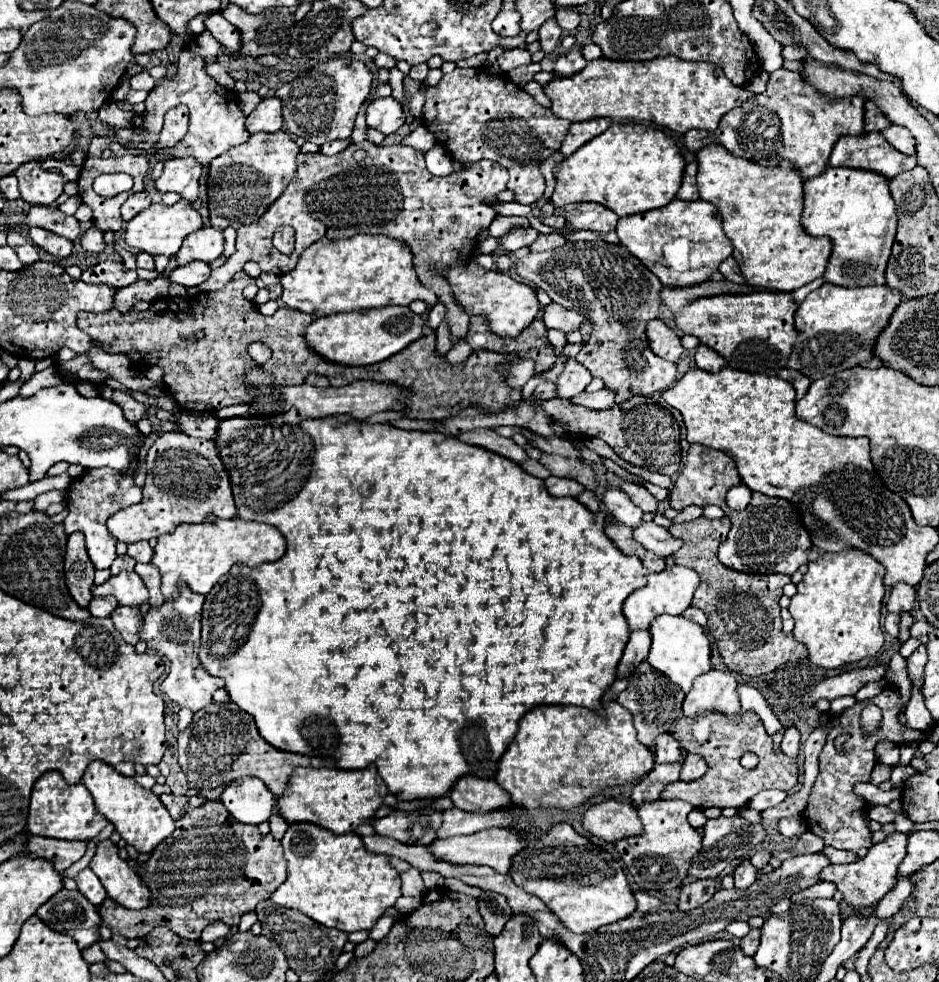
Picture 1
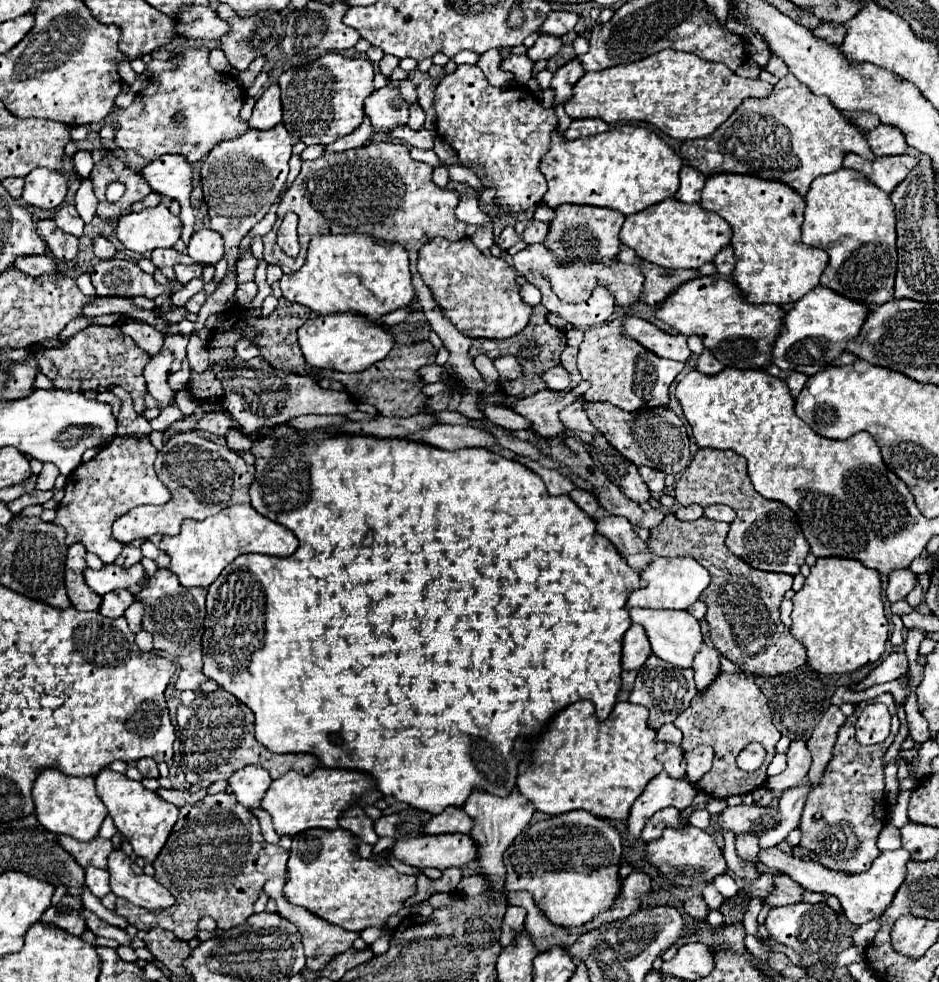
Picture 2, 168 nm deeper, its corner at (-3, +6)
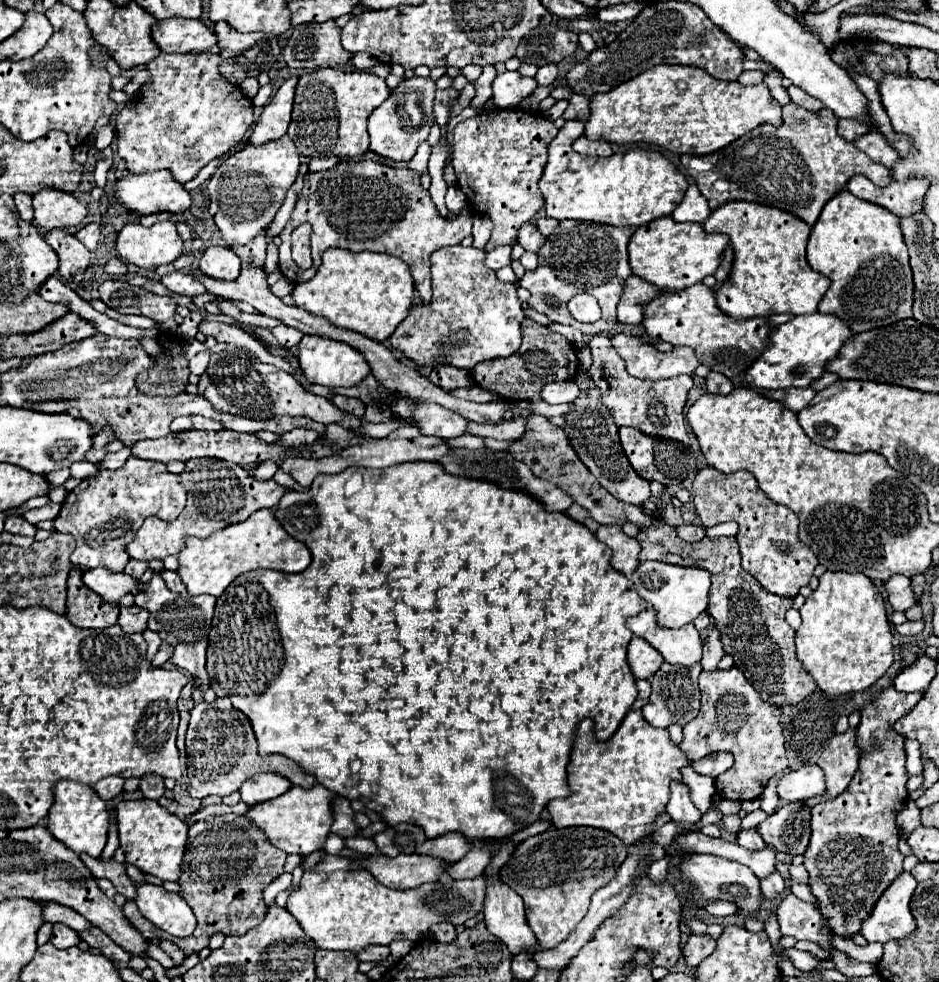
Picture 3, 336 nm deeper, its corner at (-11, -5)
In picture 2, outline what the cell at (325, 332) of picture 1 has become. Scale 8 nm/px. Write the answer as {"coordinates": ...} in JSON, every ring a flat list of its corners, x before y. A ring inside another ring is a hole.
{"coordinates":[[346,312,346,314,308,318,306,324,298,328,298,344,306,364,312,368,338,370,338,372,362,372,370,368,374,362,382,360,392,350,394,338,382,326,372,324,368,318]]}

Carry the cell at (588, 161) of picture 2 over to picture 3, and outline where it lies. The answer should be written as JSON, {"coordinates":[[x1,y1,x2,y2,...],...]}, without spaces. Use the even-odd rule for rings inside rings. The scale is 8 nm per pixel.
{"coordinates":[[568,119,548,145,548,163,540,179,540,191,546,199,546,215,558,221,578,219,608,223,616,227,640,227,652,219,670,215,682,203,688,181,678,167,658,151,630,149,610,157,584,157,572,149,572,143,584,134,585,123]]}

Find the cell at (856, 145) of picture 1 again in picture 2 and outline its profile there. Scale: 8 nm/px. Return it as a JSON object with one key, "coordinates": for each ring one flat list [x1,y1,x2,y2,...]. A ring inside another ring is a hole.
{"coordinates":[[850,154,844,158,844,168,852,168,858,170,862,174,866,174,866,178,878,186,880,190,884,190,886,194,892,194,894,188,910,174,912,168,918,166,918,158,916,156,884,156,884,158,876,158,874,162,864,160,856,154]]}

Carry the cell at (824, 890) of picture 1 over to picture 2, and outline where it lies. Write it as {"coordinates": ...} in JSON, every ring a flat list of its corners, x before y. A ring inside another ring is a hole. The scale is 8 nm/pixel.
{"coordinates":[[776,874,774,892,770,892,770,898,766,898,764,904,770,908,782,906,782,904,794,904,794,902,802,900,802,894,804,894,804,888,798,886,794,880,790,880,790,876]]}

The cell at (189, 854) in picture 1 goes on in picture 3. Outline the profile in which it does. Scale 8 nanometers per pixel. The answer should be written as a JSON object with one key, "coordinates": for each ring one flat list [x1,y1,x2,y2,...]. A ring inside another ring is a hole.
{"coordinates":[[234,813,216,815,208,821,196,821,190,825,188,849,184,853,184,865,178,879,180,897,192,907,198,919,194,933,190,937,172,937,154,927,150,921,142,919,140,911,130,911,130,905,124,905,122,911,146,941,154,937,170,939,186,955,192,955,208,947,210,937,218,931,224,935,246,935,252,927,256,927,266,915,262,891,270,879,284,871,284,863,286,853,278,851,278,847,266,839,266,833,248,817,238,817]]}

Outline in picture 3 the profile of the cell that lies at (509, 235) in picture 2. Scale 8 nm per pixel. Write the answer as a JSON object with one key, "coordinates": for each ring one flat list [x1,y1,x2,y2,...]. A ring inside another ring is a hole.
{"coordinates":[[504,245,504,247,498,247,498,249,494,249,494,251,490,251,490,253,486,253,486,265,490,267,490,269,500,269,500,267,506,267,506,265,510,265,512,263,512,247,510,245]]}

